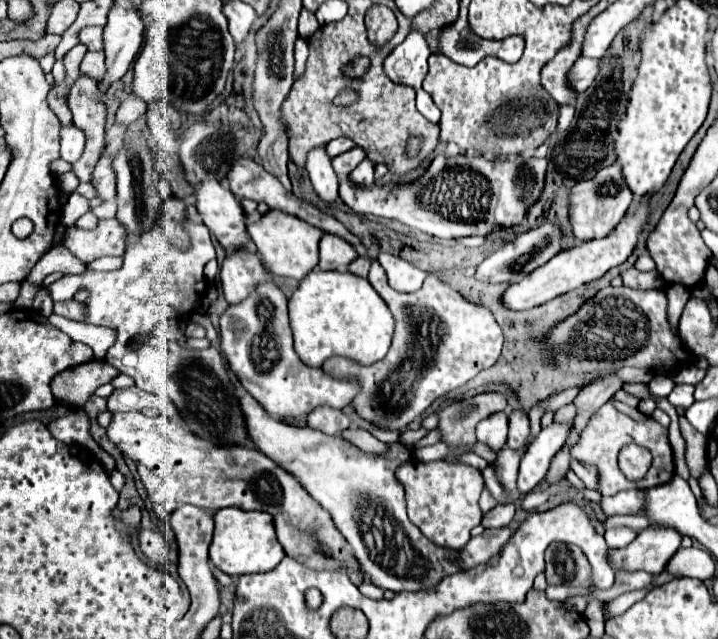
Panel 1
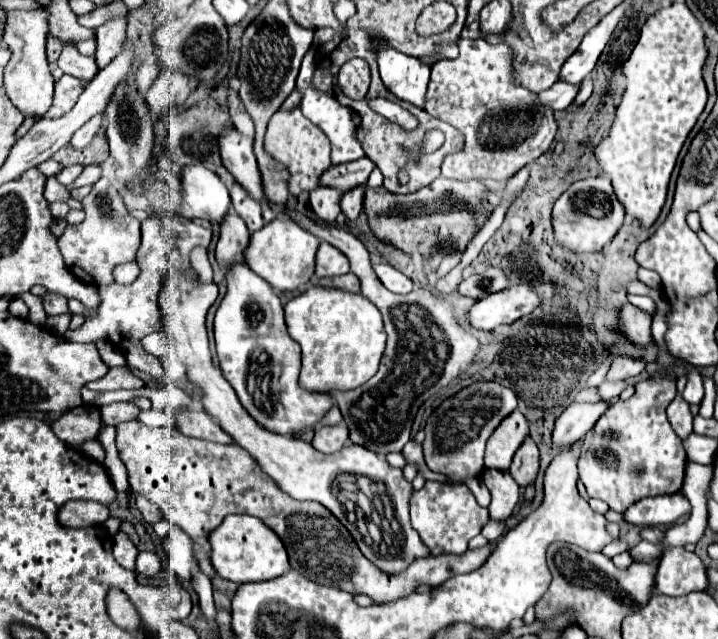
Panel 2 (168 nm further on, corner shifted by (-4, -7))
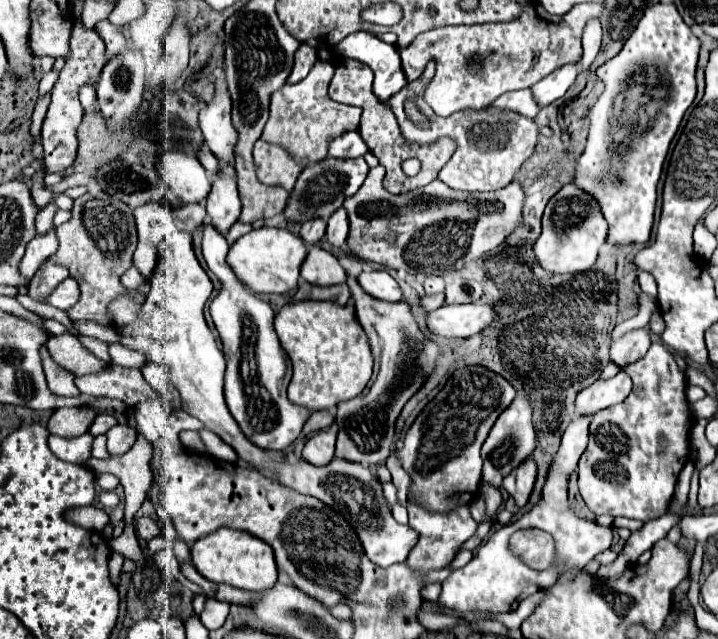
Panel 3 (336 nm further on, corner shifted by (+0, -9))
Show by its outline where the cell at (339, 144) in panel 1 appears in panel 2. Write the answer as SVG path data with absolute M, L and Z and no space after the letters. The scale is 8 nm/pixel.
M310 50L304 60L302 60L302 68L300 68L300 74L298 74L298 80L296 80L296 86L298 90L302 92L302 104L300 104L300 110L302 114L312 122L316 124L332 142L332 164L344 164L344 162L352 162L352 160L358 160L364 156L364 150L356 138L356 124L350 116L350 110L340 106L336 98L332 98L330 94L324 94L320 90L316 90L312 84L310 84L310 78L314 74L314 52Z

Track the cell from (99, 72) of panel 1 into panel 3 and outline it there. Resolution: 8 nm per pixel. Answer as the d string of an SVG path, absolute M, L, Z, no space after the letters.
M100 20L96 24L96 32L100 34L100 38L106 44L106 58L122 54L124 46L126 46L126 38L120 32L120 26L114 26L110 20Z

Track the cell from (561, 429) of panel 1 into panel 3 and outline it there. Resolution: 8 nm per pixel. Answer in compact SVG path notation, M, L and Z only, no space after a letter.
M620 370L614 378L610 378L606 382L596 380L590 388L582 390L576 396L574 416L576 418L594 416L596 412L600 412L604 408L610 408L610 406L626 400L630 390L632 390L632 380L624 370Z

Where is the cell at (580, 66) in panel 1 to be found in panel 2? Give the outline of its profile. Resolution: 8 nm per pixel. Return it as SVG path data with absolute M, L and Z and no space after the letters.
M556 82L548 90L538 94L538 102L552 108L554 112L564 110L566 106L570 106L574 102L576 92L578 92L578 86L572 86L572 84L566 84L566 82Z

